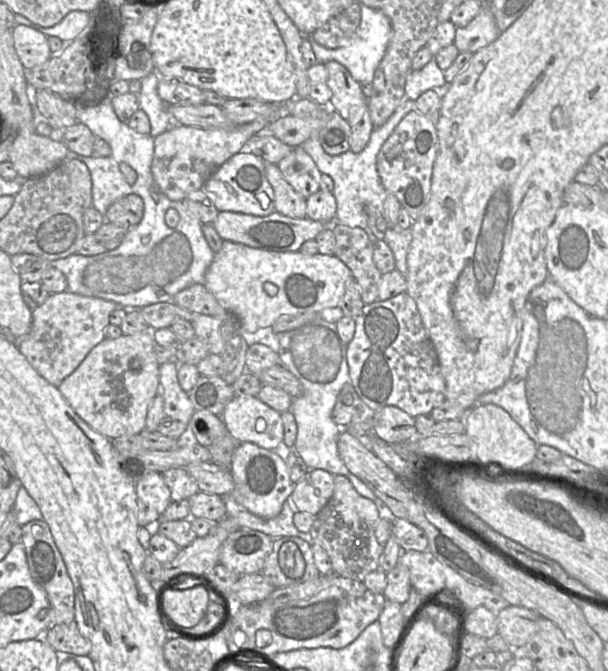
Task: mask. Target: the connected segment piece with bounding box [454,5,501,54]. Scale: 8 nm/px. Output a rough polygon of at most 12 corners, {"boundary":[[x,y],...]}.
{"boundary":[[489,5],[467,26],[456,28],[454,45],[475,54],[500,33]]}

